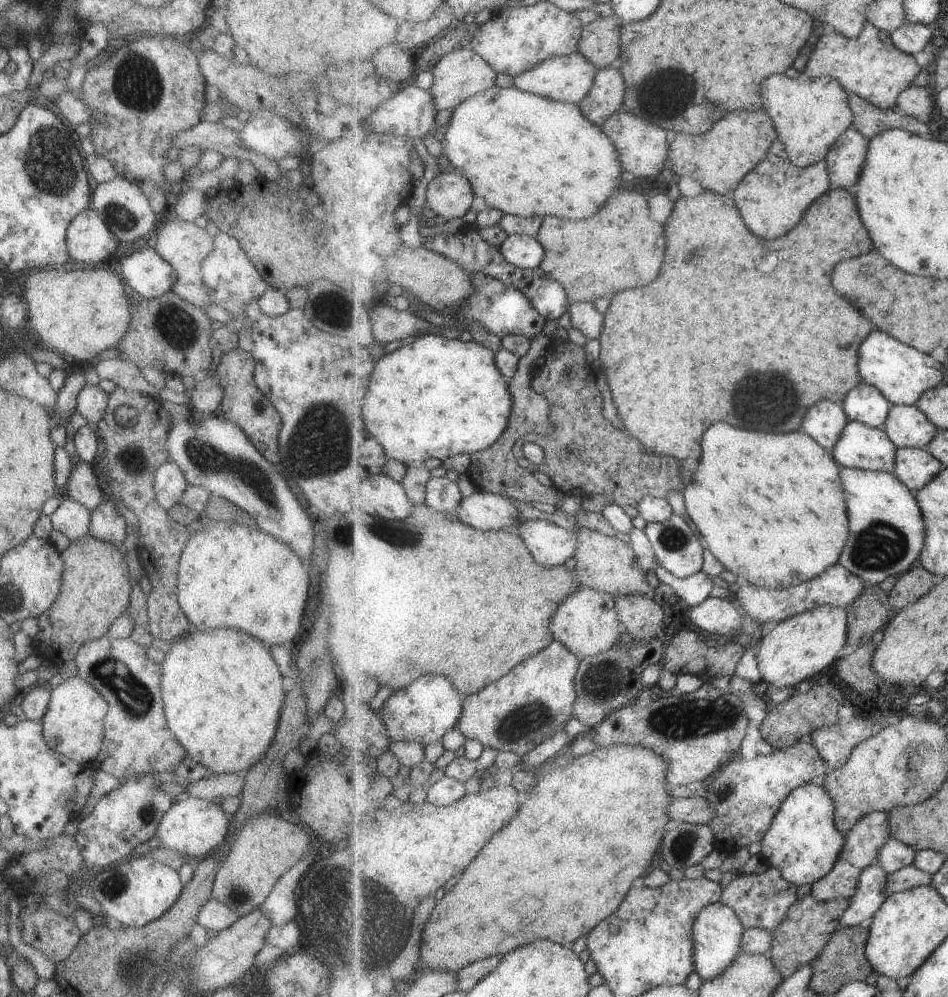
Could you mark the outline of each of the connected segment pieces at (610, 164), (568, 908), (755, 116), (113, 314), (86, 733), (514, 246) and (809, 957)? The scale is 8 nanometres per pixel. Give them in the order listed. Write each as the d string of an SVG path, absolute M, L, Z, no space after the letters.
M495 85L483 93L473 95L454 108L447 128L440 131L439 135L445 144L444 154L450 163L471 182L471 186L473 186L475 190L475 195L485 200L487 207L501 210L505 215L530 217L533 216L533 214L541 214L541 216L553 214L553 216L575 218L575 220L577 220L577 218L589 218L589 216L593 216L593 214L599 210L599 206L613 194L615 186L619 188L619 186L623 184L623 182L621 182L621 176L619 176L619 174L621 174L621 168L623 168L623 162L621 154L615 150L617 146L613 146L613 140L611 140L610 137L607 138L608 134L603 130L602 126L591 122L591 119L583 114L580 105L556 101L552 98L531 94L530 92L523 92L523 90L519 90L519 88L515 86L501 88Z
M613 745L600 747L590 753L575 757L572 762L559 766L541 779L529 793L529 800L526 800L525 804L519 808L519 814L515 814L515 818L511 818L511 822L499 834L495 834L495 838L483 848L483 854L479 854L479 858L465 870L457 886L449 890L437 902L433 916L423 931L421 965L430 972L447 970L459 972L474 962L495 956L495 954L505 954L505 952L515 950L517 946L529 944L533 938L533 932L539 932L543 938L551 938L555 932L555 942L563 946L570 946L577 938L589 934L626 901L626 896L634 883L649 873L649 866L653 862L655 852L662 848L663 838L667 834L667 824L671 820L667 809L674 801L673 796L665 791L667 774L669 774L669 762L657 750L639 745Z
M767 109L759 112L735 110L715 123L703 134L678 133L670 141L669 169L673 174L687 176L706 190L732 195L743 178L773 154L779 143L778 127Z
M105 266L69 272L50 268L23 274L19 295L27 306L26 320L44 348L68 360L93 362L100 352L117 346L127 332L131 314L123 284L118 272Z
M79 676L69 677L50 689L47 710L41 718L45 744L81 767L94 766L103 742L103 719L108 704L103 696Z
M508 235L501 245L501 259L524 269L541 266L546 250L539 239L529 235Z
M811 894L799 898L791 906L790 913L787 914L787 920L777 930L772 931L773 946L767 953L774 960L775 966L782 972L784 978L793 976L801 966L810 964L811 961L819 958L819 954L826 948L831 937L840 927L843 927L843 914L849 910L851 902L853 902L852 899L845 898L819 903L818 899Z

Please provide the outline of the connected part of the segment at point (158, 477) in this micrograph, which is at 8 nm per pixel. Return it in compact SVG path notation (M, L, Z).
M171 461L164 462L155 470L153 479L153 492L157 504L167 511L174 504L180 503L187 482L183 472Z

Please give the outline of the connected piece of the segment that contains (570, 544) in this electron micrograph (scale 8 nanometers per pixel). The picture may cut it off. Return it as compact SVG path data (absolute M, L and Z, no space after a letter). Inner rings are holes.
M525 519L518 526L535 560L544 567L561 566L574 558L578 549L578 529L565 529L540 519Z

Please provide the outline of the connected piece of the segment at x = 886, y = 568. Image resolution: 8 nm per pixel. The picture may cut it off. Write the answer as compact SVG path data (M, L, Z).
M843 467L842 480L847 496L847 512L850 516L850 537L840 558L841 566L862 578L866 584L877 585L889 576L902 575L917 565L917 560L927 544L927 528L915 492L893 472Z

